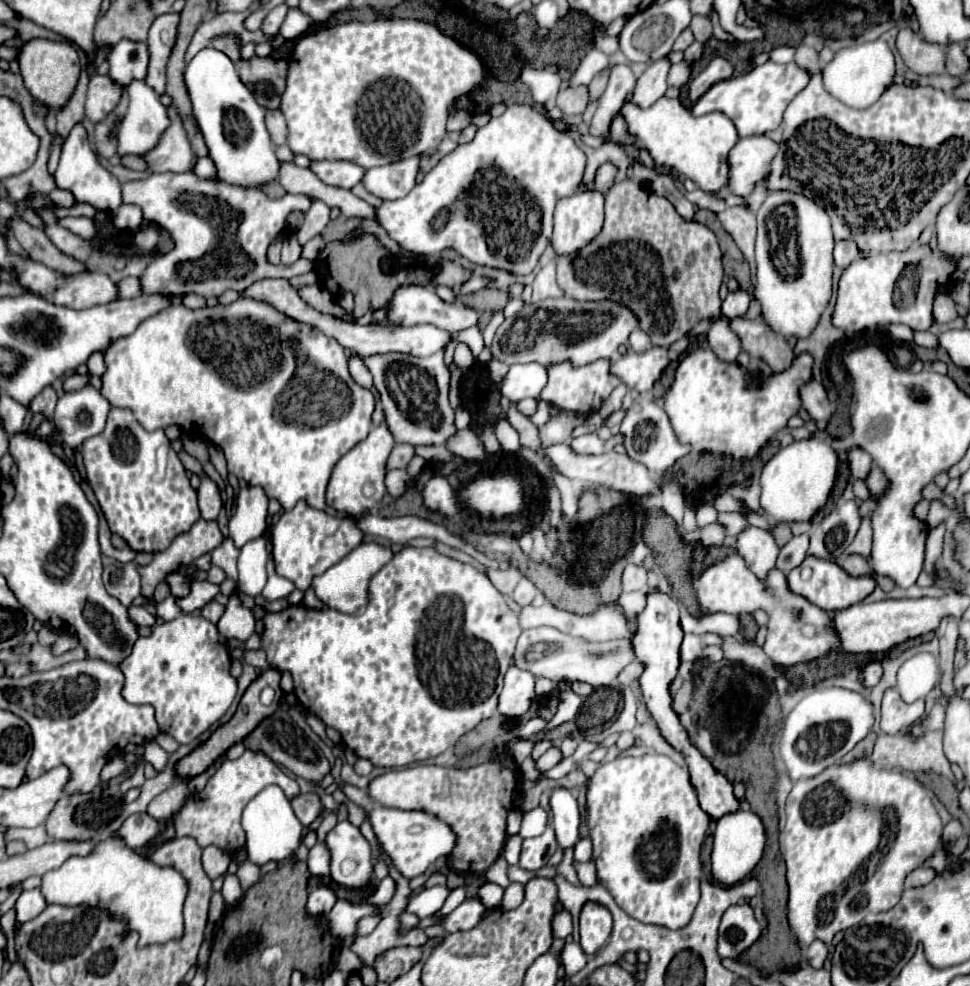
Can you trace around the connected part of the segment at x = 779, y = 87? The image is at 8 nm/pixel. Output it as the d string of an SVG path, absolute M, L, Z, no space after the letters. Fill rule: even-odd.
M767 60L765 64L755 66L751 72L743 76L729 78L711 86L711 90L707 90L693 106L693 114L703 116L717 110L733 120L739 136L761 136L769 130L775 130L781 124L785 108L807 86L807 82L809 74L795 62L777 64Z

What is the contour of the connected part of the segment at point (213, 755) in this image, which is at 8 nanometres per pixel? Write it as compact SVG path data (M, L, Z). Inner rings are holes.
M269 668L269 670L261 672L261 676L259 676L259 678L247 688L247 692L243 694L243 698L241 698L241 702L239 702L239 706L237 706L237 712L233 714L233 718L231 718L229 722L221 724L221 726L219 726L203 744L199 744L193 752L189 752L187 756L183 756L183 758L175 764L175 774L177 774L179 778L185 778L185 780L191 780L191 778L203 774L203 772L205 772L219 756L223 756L233 744L241 742L247 734L251 734L251 730L253 730L265 716L271 716L271 714L277 710L279 698L283 696L283 692L281 692L281 688L279 688L279 680L281 680L281 672L279 672L279 670ZM265 686L271 686L271 688L275 690L275 702L269 704L269 706L259 704L259 694L261 694L261 690L263 690Z

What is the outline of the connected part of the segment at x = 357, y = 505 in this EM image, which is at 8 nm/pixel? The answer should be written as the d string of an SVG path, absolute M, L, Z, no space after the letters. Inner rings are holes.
M381 422L377 428L371 428L369 436L363 442L357 442L347 454L343 454L343 458L339 458L339 462L335 464L335 470L331 472L329 478L329 486L327 486L327 506L331 506L337 512L349 514L349 516L359 516L367 510L373 508L373 504L381 502L383 494L385 494L385 462L387 456L393 450L393 434L389 432L387 424Z

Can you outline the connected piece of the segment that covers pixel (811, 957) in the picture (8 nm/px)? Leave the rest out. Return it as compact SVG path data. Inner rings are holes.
M815 940L809 948L807 948L807 962L813 966L813 968L823 968L823 962L829 954L829 946L823 944L821 940Z

